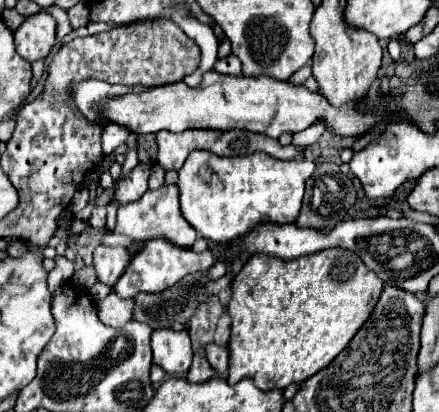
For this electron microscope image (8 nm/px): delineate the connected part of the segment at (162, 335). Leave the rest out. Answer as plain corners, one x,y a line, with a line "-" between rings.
155,330
151,336
153,362
167,374
185,374
193,360
193,348
187,330

